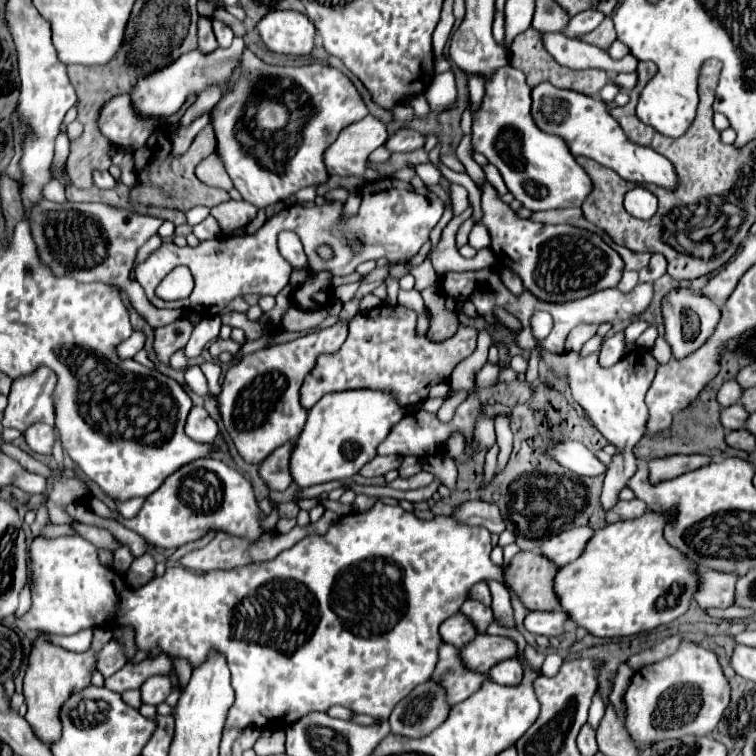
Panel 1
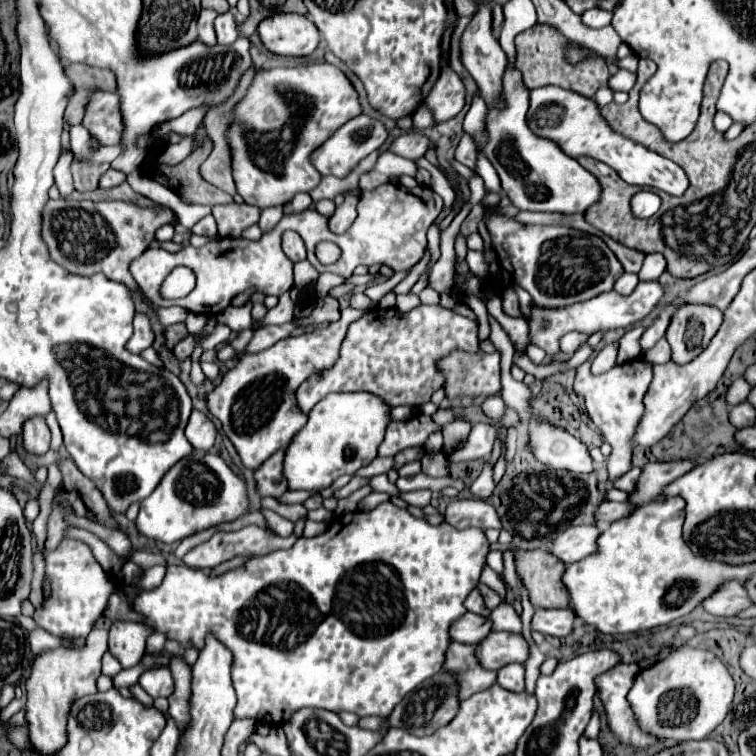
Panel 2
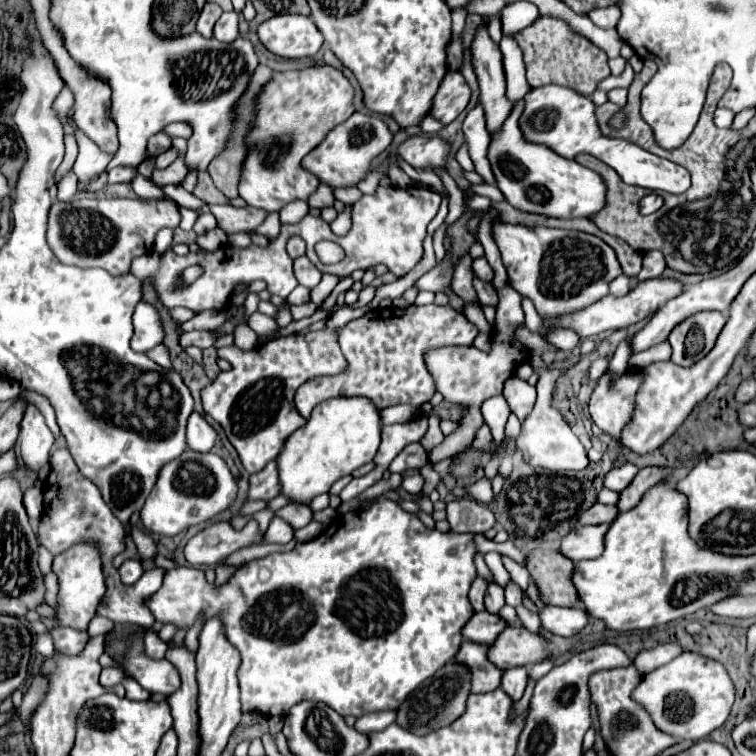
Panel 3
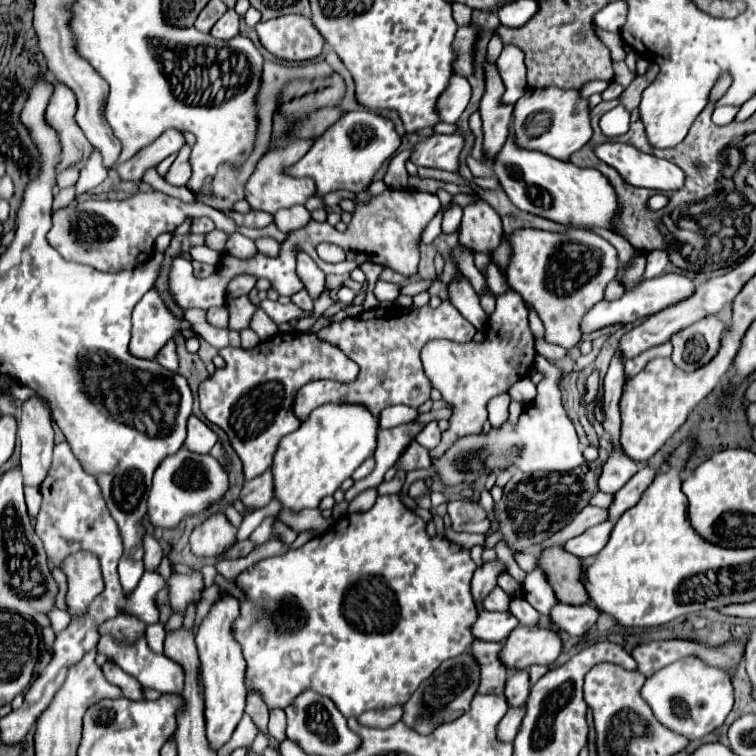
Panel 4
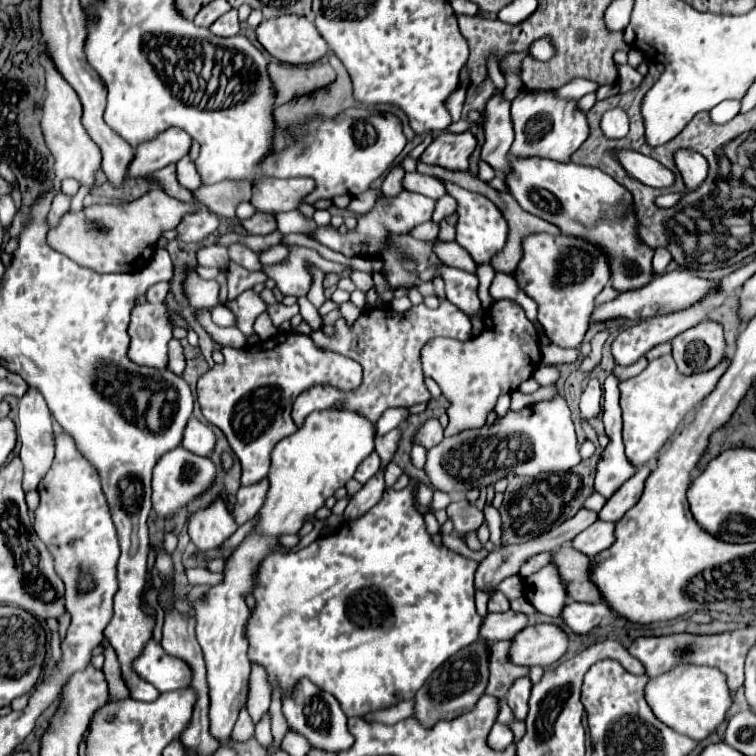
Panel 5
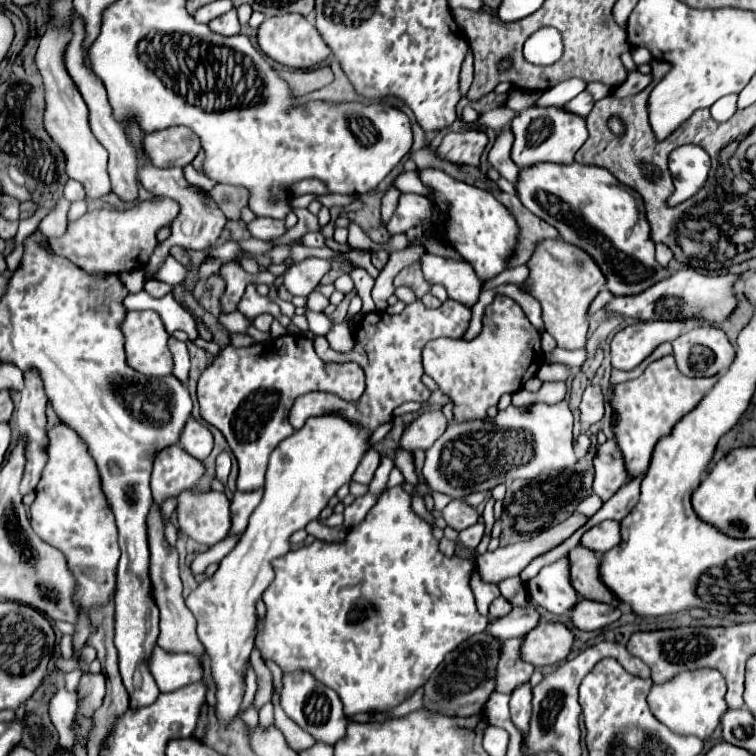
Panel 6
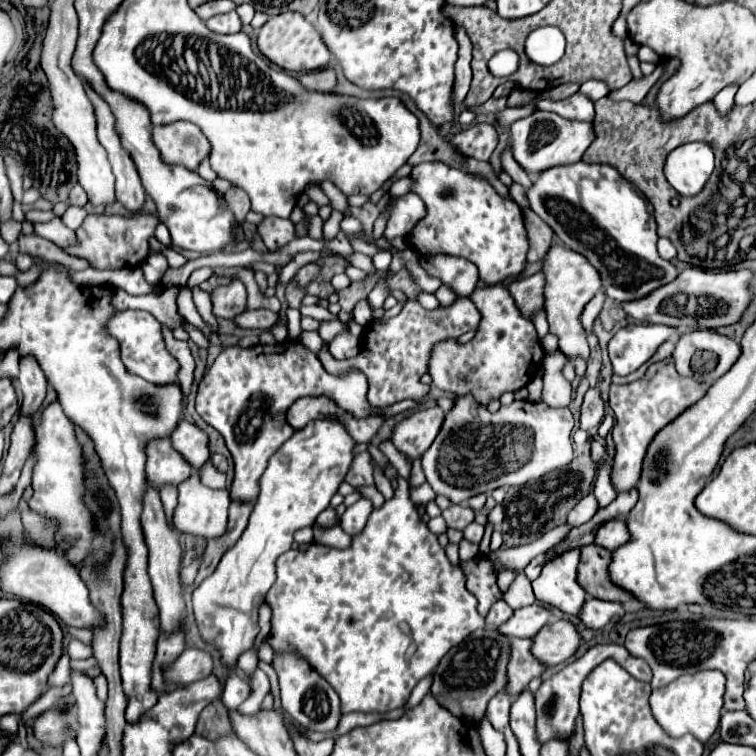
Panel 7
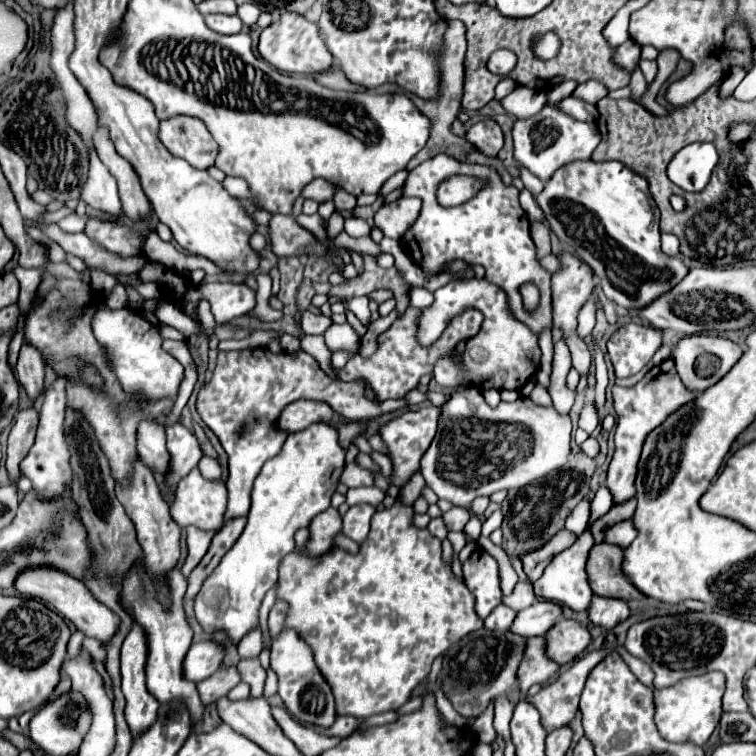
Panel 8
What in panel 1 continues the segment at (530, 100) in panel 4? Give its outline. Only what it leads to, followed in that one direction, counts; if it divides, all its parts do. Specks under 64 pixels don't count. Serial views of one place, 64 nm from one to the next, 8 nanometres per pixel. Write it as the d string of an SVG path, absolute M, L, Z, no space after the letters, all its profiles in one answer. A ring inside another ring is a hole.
M538 84L536 88L532 88L532 118L542 132L562 138L574 156L592 158L598 164L616 170L628 182L654 184L666 190L676 190L680 186L680 178L672 162L652 148L630 142L622 128L608 114L608 106L598 98L562 90L552 84Z

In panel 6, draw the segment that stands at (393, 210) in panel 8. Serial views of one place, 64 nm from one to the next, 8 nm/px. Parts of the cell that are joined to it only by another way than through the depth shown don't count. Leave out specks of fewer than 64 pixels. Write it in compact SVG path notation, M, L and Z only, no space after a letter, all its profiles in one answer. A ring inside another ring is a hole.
M400 194L398 208L388 222L388 232L390 234L406 234L410 228L420 226L430 220L432 206L426 202L424 196L420 194Z

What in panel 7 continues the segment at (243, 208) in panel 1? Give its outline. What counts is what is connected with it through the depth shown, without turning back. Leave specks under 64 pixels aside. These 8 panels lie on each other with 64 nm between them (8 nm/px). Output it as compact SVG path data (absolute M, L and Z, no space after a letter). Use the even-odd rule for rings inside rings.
M278 216L264 218L262 224L258 226L258 232L270 252L276 252L278 248L282 248L288 242L292 242L294 238L298 238L294 222L286 220L286 218L278 218Z

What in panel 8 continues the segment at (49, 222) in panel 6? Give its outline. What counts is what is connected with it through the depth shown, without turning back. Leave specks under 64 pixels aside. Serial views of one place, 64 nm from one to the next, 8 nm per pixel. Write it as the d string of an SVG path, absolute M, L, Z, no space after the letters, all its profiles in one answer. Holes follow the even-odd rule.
M58 226L40 228L48 238L58 242L66 252L82 258L90 270L102 270L106 274L134 274L142 268L142 254L122 256L118 252L110 252L100 242L92 240L84 232L80 234L64 234Z

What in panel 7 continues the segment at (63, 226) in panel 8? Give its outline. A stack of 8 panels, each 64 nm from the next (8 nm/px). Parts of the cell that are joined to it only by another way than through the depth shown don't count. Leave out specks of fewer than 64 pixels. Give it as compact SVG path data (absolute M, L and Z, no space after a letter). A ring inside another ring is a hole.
M70 206L70 208L66 210L66 214L62 216L62 222L64 222L68 228L78 228L78 226L84 222L86 216L88 216L88 212L86 212L84 208Z

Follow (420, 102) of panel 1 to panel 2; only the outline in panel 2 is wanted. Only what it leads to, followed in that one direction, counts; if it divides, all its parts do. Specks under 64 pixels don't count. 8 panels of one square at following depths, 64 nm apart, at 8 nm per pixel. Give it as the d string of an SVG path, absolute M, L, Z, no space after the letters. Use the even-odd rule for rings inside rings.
M422 104L414 113L413 123L419 129L427 128L435 123L431 111L425 104Z

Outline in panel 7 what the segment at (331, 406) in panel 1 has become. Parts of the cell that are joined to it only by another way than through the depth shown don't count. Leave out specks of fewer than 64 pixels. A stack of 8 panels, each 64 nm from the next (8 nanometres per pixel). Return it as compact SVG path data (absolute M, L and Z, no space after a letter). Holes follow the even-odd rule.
M314 420L294 432L268 460L244 534L222 556L214 574L194 590L192 604L200 634L220 650L222 663L228 668L222 694L226 708L238 708L250 694L250 687L236 676L235 669L240 655L253 646L260 632L258 608L276 580L276 558L292 548L296 530L312 526L316 516L330 506L330 498L338 492L352 464L352 448L354 440L334 420Z

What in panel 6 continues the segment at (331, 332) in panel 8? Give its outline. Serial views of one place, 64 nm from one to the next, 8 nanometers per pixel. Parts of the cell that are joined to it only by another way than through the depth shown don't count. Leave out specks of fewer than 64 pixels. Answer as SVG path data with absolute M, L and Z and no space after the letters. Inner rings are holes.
M308 310L308 312L306 312L306 318L308 318L308 322L310 322L310 330L312 330L314 334L318 334L318 336L326 336L326 334L332 330L332 326L334 326L334 322L332 322L326 314L322 314L322 312L312 312L312 310Z

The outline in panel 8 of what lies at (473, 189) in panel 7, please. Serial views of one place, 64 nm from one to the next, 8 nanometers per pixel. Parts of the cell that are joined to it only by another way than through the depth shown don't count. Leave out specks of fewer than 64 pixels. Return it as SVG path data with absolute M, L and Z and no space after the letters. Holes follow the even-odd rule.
M438 154L426 162L422 162L420 166L416 166L406 182L404 182L404 188L402 188L402 196L418 196L422 198L422 210L416 218L416 222L406 230L406 234L402 236L400 244L404 248L404 252L420 266L420 270L426 274L426 276L436 276L440 274L442 270L446 270L446 266L454 260L464 260L468 264L480 264L486 268L486 278L494 284L498 284L506 296L508 296L508 308L512 312L512 316L516 320L520 320L522 324L526 324L536 336L544 330L544 328L552 328L552 290L550 290L550 278L552 274L548 270L544 270L540 266L540 260L538 260L538 254L536 254L536 246L532 242L532 236L530 236L530 220L526 216L526 212L522 210L520 206L520 190L514 188L514 186L506 186L498 174L496 168L490 168L490 166L482 166L482 164L468 164L468 162L460 162L456 160L454 156L450 154ZM450 174L472 174L472 176L480 176L480 178L486 178L488 180L488 186L476 196L472 198L470 202L462 204L462 206L456 206L456 208L442 208L438 202L436 202L436 188L438 188L438 180L444 180L448 178ZM524 282L534 282L538 288L540 288L540 308L534 312L534 314L528 314L524 308L522 308L522 298L520 298L520 284Z

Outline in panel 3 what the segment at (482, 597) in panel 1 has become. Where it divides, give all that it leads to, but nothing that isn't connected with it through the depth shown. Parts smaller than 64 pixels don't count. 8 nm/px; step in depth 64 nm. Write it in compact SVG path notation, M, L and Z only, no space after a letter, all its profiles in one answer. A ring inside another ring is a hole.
M490 584L488 586L488 592L486 592L486 598L484 598L484 606L488 612L498 612L502 606L504 606L504 588L498 586L498 584Z

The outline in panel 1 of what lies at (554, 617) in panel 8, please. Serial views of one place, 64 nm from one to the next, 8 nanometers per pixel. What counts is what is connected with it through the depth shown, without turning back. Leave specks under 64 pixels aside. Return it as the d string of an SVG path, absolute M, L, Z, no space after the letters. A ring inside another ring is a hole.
M454 614L446 622L442 622L440 634L442 634L444 642L462 648L464 644L472 642L478 636L478 628L464 614Z

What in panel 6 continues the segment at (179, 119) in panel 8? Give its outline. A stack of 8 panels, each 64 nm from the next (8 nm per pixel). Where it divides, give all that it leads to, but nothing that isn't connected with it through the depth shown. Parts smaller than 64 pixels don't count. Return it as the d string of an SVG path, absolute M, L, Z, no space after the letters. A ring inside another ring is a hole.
M172 126L166 130L150 132L144 138L146 156L154 162L154 166L170 168L170 166L188 166L202 150L200 138L186 126Z

